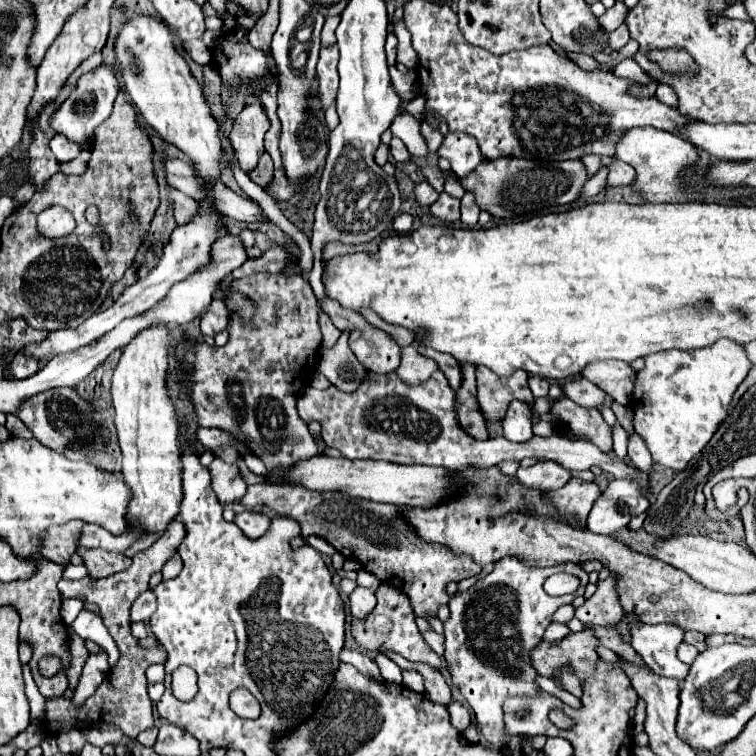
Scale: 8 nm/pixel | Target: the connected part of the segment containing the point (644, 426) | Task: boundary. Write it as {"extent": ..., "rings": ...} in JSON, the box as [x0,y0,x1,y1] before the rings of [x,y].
{"extent":[630,340,752,472],"rings":[[[718,340],[714,346],[706,350],[664,350],[646,356],[646,366],[638,372],[630,406],[634,410],[634,430],[646,442],[654,462],[676,472],[684,470],[686,464],[708,444],[718,424],[724,420],[732,394],[736,392],[738,384],[742,384],[750,368],[752,362],[748,360],[744,346],[732,340]]]}

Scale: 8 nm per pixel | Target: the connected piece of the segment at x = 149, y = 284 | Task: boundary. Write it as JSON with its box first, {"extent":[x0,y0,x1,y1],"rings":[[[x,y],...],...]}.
{"extent":[16,196,226,362],"rings":[[[206,196],[204,200],[198,202],[198,214],[190,222],[178,224],[172,230],[170,242],[164,246],[164,252],[162,252],[158,266],[146,278],[128,286],[120,294],[120,298],[114,300],[114,304],[110,308],[106,308],[104,312],[96,312],[92,318],[88,318],[88,322],[82,322],[78,328],[64,328],[64,330],[48,332],[48,336],[44,340],[30,342],[16,352],[24,354],[24,356],[32,356],[38,362],[50,362],[56,354],[62,354],[68,350],[78,350],[80,346],[88,346],[90,342],[94,342],[96,338],[100,338],[102,334],[106,334],[114,326],[118,326],[124,318],[132,318],[136,314],[142,314],[144,310],[150,310],[156,302],[160,302],[160,298],[164,298],[168,294],[172,284],[182,282],[184,278],[188,278],[196,270],[204,270],[204,266],[208,266],[208,262],[212,262],[212,244],[220,238],[220,230],[224,224],[226,224],[226,216],[216,210],[212,196]]]}

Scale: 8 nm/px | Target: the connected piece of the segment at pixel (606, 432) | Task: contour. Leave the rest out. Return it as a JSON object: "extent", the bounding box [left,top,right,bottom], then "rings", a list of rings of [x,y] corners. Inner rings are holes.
{"extent":[550,398,612,452],"rings":[[[560,398],[550,408],[558,426],[564,426],[576,440],[588,440],[596,444],[602,452],[612,452],[612,428],[604,422],[598,410],[588,410],[576,406],[570,398]]]}

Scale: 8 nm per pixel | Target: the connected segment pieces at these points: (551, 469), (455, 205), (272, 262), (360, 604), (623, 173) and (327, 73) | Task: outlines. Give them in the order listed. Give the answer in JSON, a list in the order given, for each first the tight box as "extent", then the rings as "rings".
[{"extent":[516,462,570,490],"rings":[[[536,462],[534,466],[528,468],[518,468],[516,472],[518,480],[526,486],[532,486],[536,490],[556,490],[564,486],[570,480],[570,474],[556,462]]]},{"extent":[430,192,460,222],"rings":[[[440,192],[438,200],[430,206],[430,212],[442,222],[456,222],[460,220],[460,200],[446,192]]]},{"extent":[232,246,290,278],"rings":[[[272,246],[268,248],[260,258],[250,258],[246,260],[240,268],[232,272],[234,278],[244,278],[256,272],[280,272],[290,260],[290,254],[282,246]]]},{"extent":[348,586,376,618],"rings":[[[356,586],[356,590],[348,596],[348,602],[350,602],[350,612],[356,618],[364,618],[368,614],[368,610],[372,610],[376,606],[374,592],[370,588],[362,588],[362,586]]]},{"extent":[608,162,636,186],"rings":[[[612,162],[610,166],[610,174],[608,174],[608,186],[630,186],[636,178],[636,170],[632,166],[628,166],[626,162]]]},{"extent":[316,44,338,110],"rings":[[[336,44],[322,48],[318,66],[316,66],[316,80],[318,80],[318,98],[320,98],[320,104],[324,110],[330,104],[334,104],[334,100],[336,100],[336,92],[338,92],[336,64],[338,64]]]}]

